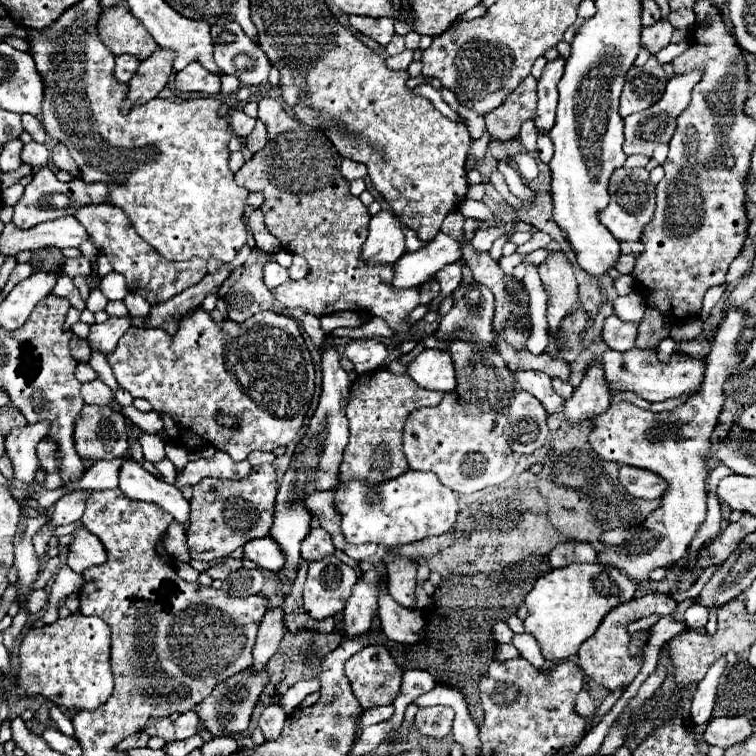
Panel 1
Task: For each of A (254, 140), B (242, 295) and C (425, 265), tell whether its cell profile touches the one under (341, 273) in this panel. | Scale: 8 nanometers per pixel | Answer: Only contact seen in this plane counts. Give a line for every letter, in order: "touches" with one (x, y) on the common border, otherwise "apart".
A: touches (266, 135)
B: touches (274, 296)
C: touches (399, 288)

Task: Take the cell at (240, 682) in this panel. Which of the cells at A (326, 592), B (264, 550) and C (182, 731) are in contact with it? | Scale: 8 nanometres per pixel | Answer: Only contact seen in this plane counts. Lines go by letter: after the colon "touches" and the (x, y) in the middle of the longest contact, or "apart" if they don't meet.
A: apart
B: apart
C: touches (198, 717)

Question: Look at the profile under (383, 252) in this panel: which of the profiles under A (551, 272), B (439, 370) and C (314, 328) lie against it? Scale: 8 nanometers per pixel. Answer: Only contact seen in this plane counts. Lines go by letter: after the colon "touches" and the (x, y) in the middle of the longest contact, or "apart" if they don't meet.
A: apart
B: apart
C: apart

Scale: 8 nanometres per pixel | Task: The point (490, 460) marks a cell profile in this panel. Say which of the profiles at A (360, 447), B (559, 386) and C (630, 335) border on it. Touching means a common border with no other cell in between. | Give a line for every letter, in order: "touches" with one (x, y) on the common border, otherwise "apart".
A: touches (405, 423)
B: apart
C: apart

